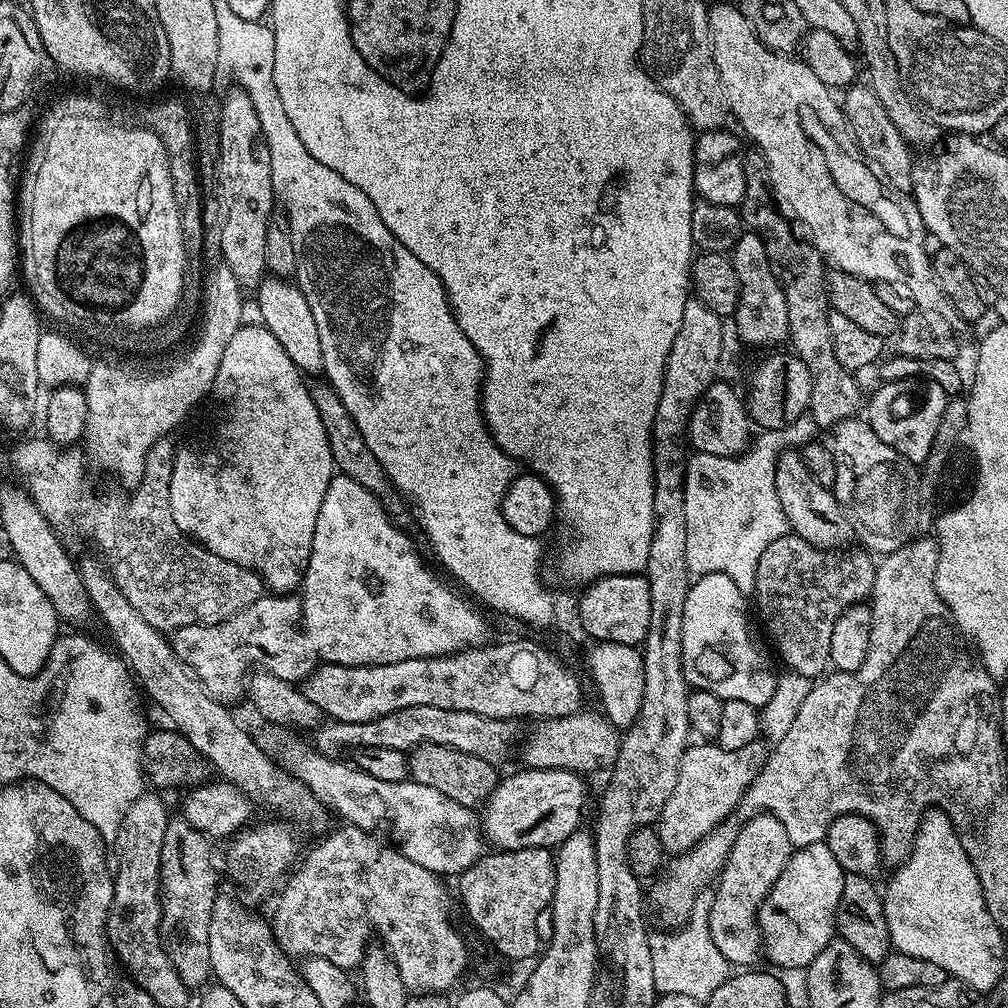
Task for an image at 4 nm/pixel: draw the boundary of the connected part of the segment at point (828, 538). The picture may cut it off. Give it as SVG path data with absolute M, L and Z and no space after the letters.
M799 451L781 452L776 463L776 489L778 502L782 502L782 514L786 514L789 529L795 535L810 542L815 548L843 549L854 540L854 524L844 507L836 501L836 493L824 488L806 470L806 462Z

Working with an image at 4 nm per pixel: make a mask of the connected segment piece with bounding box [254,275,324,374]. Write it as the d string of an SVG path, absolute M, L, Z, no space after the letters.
M274 275L255 285L256 308L260 311L259 323L264 325L274 338L278 338L282 350L290 354L290 362L299 368L301 373L323 373L324 359L322 358L322 338L318 338L318 322L314 322L314 313L310 311L310 302L302 294L302 290L292 280L280 280Z

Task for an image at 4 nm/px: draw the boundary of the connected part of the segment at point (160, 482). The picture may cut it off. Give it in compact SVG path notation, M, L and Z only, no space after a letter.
M44 438L44 448L48 448L48 452L56 456L56 460L52 460L52 472L32 472L32 476L18 477L26 492L32 489L32 484L60 484L60 488L52 492L52 512L48 512L44 504L36 504L43 517L50 522L56 536L66 544L88 536L96 537L105 558L108 559L106 567L111 572L118 590L150 626L165 634L170 634L182 626L220 624L240 613L246 606L252 605L264 594L263 580L256 572L206 551L196 541L188 539L182 530L178 530L178 522L174 522L174 514L170 510L170 474L177 449L172 448L170 441L171 439L165 438L152 447L139 484L131 491L120 490L124 492L118 492L114 496L100 498L95 494L86 472L86 454L81 447L63 448L47 438Z

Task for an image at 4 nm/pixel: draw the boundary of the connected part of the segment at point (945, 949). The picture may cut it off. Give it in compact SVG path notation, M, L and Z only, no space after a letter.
M929 809L920 818L920 829L916 832L914 838L914 846L911 854L906 858L906 862L900 865L891 873L892 881L888 884L888 889L883 889L884 913L886 914L886 922L890 930L890 938L892 939L892 947L895 951L902 954L910 954L910 958L926 958L926 962L934 962L934 966L942 966L942 970L948 972L949 977L953 980L959 980L973 988L975 992L986 994L993 986L998 983L1004 975L1004 936L1005 933L994 922L994 918L990 918L990 910L986 910L986 902L982 898L982 886L978 874L974 870L974 866L970 862L970 858L966 854L966 850L962 850L962 842L958 838L956 828L952 824L949 816L945 815L940 809Z

